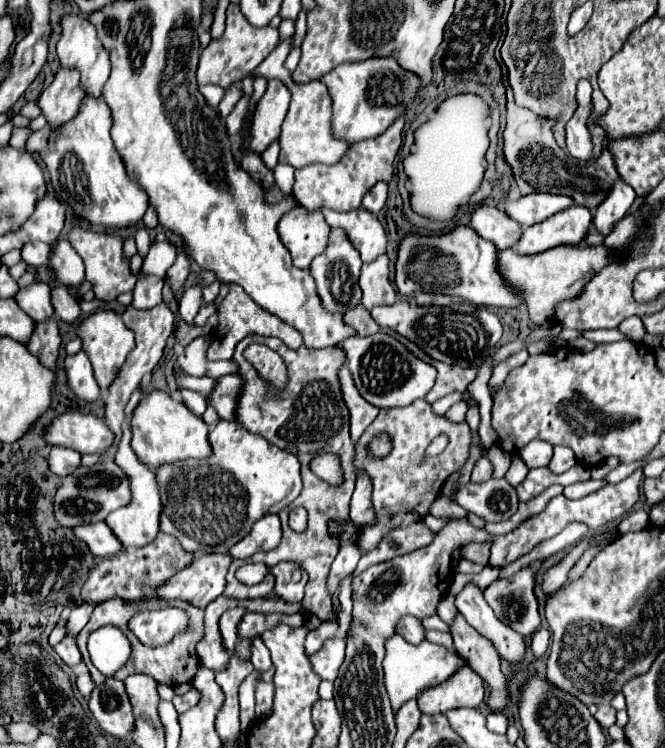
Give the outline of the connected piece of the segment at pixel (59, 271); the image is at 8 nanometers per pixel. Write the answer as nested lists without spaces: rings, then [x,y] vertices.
[[[66,239],[56,241],[52,247],[50,267],[56,271],[56,279],[70,289],[78,289],[84,283],[84,263]]]

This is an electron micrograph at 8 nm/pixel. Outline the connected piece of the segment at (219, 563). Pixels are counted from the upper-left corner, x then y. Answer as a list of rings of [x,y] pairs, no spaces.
[[[198,555],[188,567],[166,579],[158,589],[158,599],[184,599],[200,609],[226,589],[226,573],[232,561],[228,555]]]

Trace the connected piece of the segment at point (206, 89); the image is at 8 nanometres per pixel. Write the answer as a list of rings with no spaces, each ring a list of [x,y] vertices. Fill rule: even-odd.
[[[204,85],[200,91],[202,91],[202,95],[206,97],[208,105],[212,105],[212,107],[216,107],[216,105],[220,103],[220,99],[224,97],[224,93],[226,93],[226,89],[222,89],[222,87],[218,87],[218,85]]]

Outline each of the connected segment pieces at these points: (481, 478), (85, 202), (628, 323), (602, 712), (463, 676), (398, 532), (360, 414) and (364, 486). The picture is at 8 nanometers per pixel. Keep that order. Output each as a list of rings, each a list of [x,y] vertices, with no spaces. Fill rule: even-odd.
[[[482,456],[474,465],[470,481],[472,483],[481,483],[491,478],[492,464],[486,456]]]
[[[84,97],[80,113],[72,125],[64,125],[60,133],[52,133],[48,127],[44,127],[30,135],[24,149],[30,155],[40,155],[48,167],[56,197],[64,205],[70,205],[76,219],[84,219],[90,225],[104,229],[136,227],[148,209],[148,197],[144,197],[144,193],[140,193],[140,189],[128,181],[124,163],[120,161],[120,155],[112,143],[110,127],[112,117],[108,105],[102,99]]]
[[[636,315],[624,319],[624,321],[618,325],[618,329],[620,329],[624,335],[628,335],[630,339],[640,339],[640,337],[646,335],[646,327],[644,327],[644,323],[640,321],[640,317],[636,317]]]
[[[604,705],[604,707],[600,707],[600,709],[596,711],[594,719],[596,719],[604,729],[608,729],[610,725],[616,723],[616,711],[614,711],[610,705]]]
[[[460,667],[444,683],[426,689],[418,697],[422,713],[444,713],[458,707],[480,707],[484,701],[484,681],[468,667]]]
[[[418,521],[418,523],[408,525],[406,529],[394,529],[392,533],[386,533],[384,537],[386,539],[382,543],[378,543],[376,551],[370,551],[370,553],[362,555],[362,559],[358,561],[358,567],[356,567],[356,575],[360,571],[368,569],[370,565],[376,565],[376,563],[394,559],[398,555],[406,555],[414,549],[426,547],[428,543],[432,543],[436,533],[428,531],[426,525],[422,525],[422,521]]]
[[[346,363],[338,371],[338,381],[340,381],[344,403],[346,403],[348,411],[350,411],[352,441],[356,443],[362,437],[362,433],[368,429],[368,425],[376,419],[378,409],[374,405],[368,405],[368,401],[362,399],[362,395],[358,393],[358,389],[356,389],[356,385],[352,381],[352,375],[350,375],[350,369],[348,369]]]
[[[364,471],[358,473],[356,491],[350,505],[350,517],[356,527],[374,527],[378,523],[372,505],[372,479]]]

